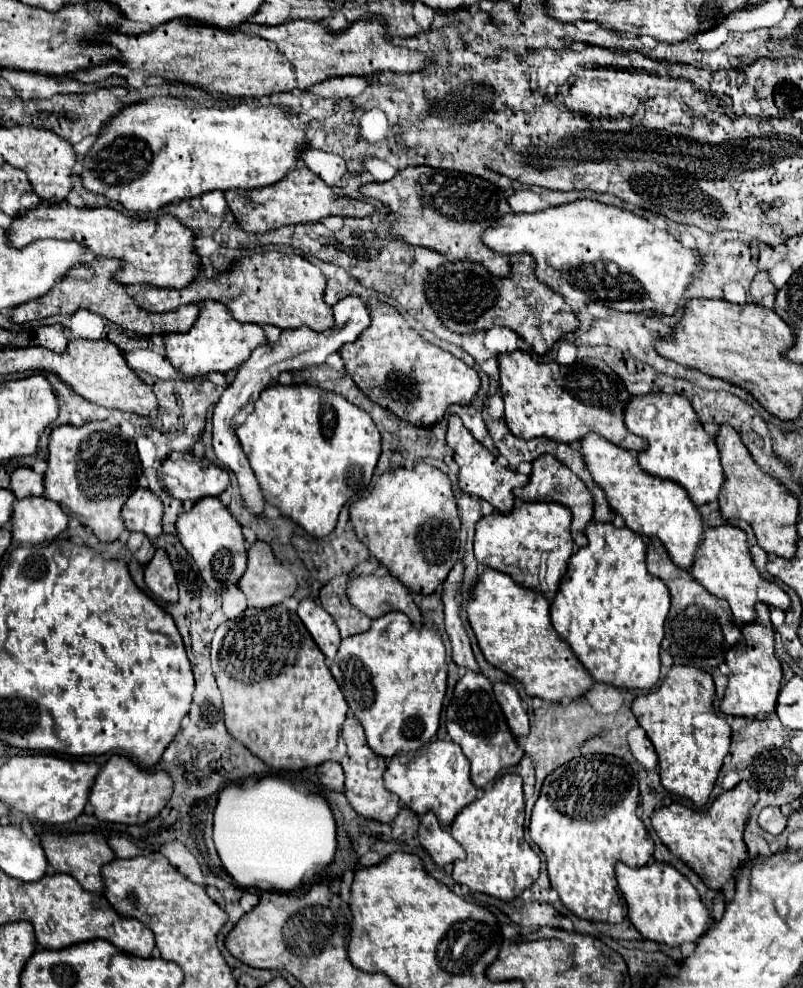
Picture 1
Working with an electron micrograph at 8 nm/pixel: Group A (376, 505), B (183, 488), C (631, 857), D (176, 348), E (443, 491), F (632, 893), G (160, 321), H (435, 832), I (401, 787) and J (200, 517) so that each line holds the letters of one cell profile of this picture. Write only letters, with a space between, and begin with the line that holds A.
A E
B
C
D
F
G
H
I
J

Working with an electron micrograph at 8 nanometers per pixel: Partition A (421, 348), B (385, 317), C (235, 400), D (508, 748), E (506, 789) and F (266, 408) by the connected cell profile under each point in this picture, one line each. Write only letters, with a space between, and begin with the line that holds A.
A B
C
D
E
F

